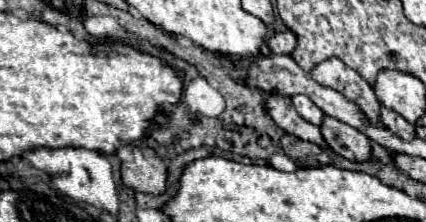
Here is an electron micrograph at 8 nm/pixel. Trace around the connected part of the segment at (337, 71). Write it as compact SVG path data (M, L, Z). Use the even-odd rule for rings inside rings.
M331 57L331 59L319 63L309 75L315 83L319 83L323 87L331 87L331 89L339 91L345 99L357 103L371 125L385 127L381 123L381 117L379 117L381 103L375 97L373 89L369 87L369 83L357 71L349 69L341 59Z

